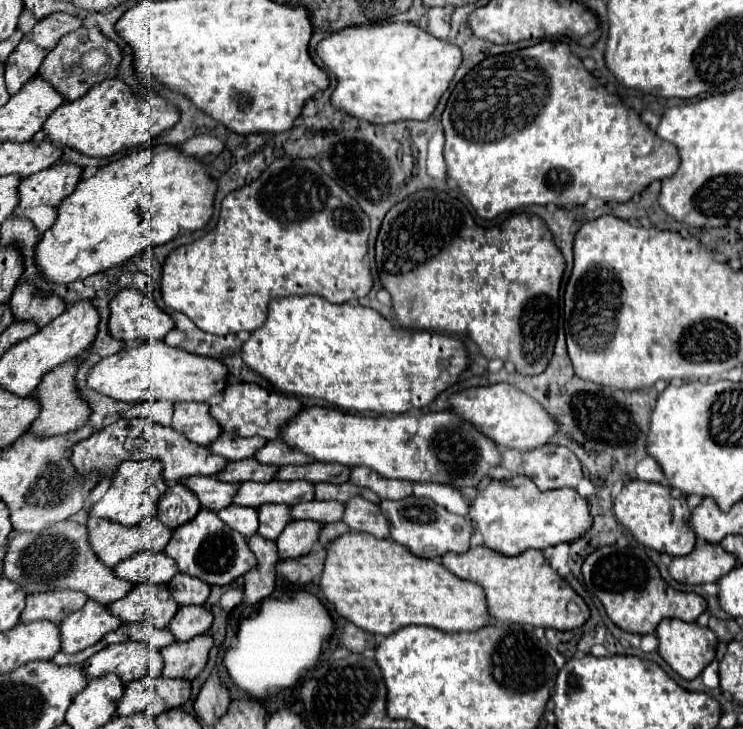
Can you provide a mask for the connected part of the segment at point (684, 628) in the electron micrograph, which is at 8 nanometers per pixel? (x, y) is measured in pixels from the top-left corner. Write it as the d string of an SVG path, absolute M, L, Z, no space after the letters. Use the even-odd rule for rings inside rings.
M664 619L658 629L658 651L662 655L662 659L684 679L696 679L702 669L716 657L716 647L718 647L718 637L714 631L710 631L708 627L700 627L698 623L686 623L680 619Z

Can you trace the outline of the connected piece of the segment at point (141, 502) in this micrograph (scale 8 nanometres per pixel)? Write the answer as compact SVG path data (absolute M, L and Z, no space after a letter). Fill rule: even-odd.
M156 459L148 461L122 461L116 469L116 475L112 477L110 489L104 493L104 497L90 509L92 517L110 519L116 523L122 523L126 527L138 525L148 515L154 515L158 511L158 501L162 491L166 489L166 481L162 477L162 463ZM134 479L134 481L128 481Z

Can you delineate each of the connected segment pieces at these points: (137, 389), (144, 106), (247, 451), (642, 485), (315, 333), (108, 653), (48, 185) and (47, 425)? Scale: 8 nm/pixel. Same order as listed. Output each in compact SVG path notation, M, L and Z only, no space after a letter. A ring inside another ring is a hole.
M144 341L142 345L136 345L132 349L122 349L120 353L112 355L112 357L104 357L98 365L94 365L88 373L88 385L92 389L96 389L102 395L108 395L116 401L160 401L160 399L168 399L168 401L208 401L214 395L220 395L226 389L228 383L228 367L212 357L204 357L204 355L194 355L188 353L184 349L178 347L170 347L166 343L160 341Z
M114 77L92 85L84 97L62 103L46 119L44 131L46 139L58 143L60 147L72 147L90 157L110 157L118 151L138 147L166 129L172 129L178 119L178 107L164 101L156 91L148 91L144 97L138 97L130 85Z
M222 433L210 445L210 451L216 455L222 455L228 461L240 461L240 459L252 457L260 447L264 447L264 443L266 439L260 439L260 437L240 437L240 435Z
M628 481L614 499L614 515L622 527L626 527L638 543L668 555L688 555L694 549L696 533L690 527L690 509L680 499L674 499L670 487L662 483Z
M318 295L274 299L268 307L266 323L252 331L252 337L244 343L242 359L284 395L324 399L348 413L378 413L388 417L428 407L442 391L458 383L470 365L470 353L456 337L394 327L376 309L350 303L332 305Z
M114 643L104 647L86 659L84 669L88 677L100 677L104 673L118 673L124 683L130 683L146 673L148 665L156 659L162 659L158 649L148 647L146 643Z
M56 163L44 171L38 171L22 179L18 193L18 209L30 209L38 205L58 207L68 195L74 193L82 175L82 167L74 163Z
M80 357L70 359L70 361L66 361L66 363L58 365L58 367L54 367L52 371L48 371L48 373L44 375L44 379L40 381L40 387L36 387L36 391L34 391L34 395L32 395L34 399L40 401L40 415L38 415L38 419L32 423L32 427L30 427L28 431L38 433L38 435L42 435L42 437L48 437L48 435L56 435L56 433L60 435L60 433L74 431L74 429L82 427L82 425L88 421L92 409L90 409L90 405L86 405L86 401L80 397L78 387L76 387L78 359L80 359Z

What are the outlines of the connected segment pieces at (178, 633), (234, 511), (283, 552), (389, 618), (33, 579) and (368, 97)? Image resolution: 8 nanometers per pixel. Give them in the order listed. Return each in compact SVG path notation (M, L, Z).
M184 605L170 621L170 631L176 641L188 641L200 633L206 633L212 625L212 609L208 605Z
M230 505L218 511L218 515L224 523L228 523L228 527L240 531L244 537L252 537L258 531L258 511L252 507Z
M292 521L286 525L282 535L276 539L278 553L282 559L296 559L308 555L318 543L318 535L324 523L318 521Z
M346 533L342 537L338 537L330 547L326 547L328 551L328 557L326 557L326 563L324 563L324 573L322 573L322 579L320 579L320 589L322 593L326 595L328 601L332 601L336 605L336 611L346 617L348 621L352 621L354 625L358 625L360 629L364 631L370 631L370 633L376 633L376 635L390 635L402 627L408 627L408 625L428 625L428 627L436 627L436 629L442 629L442 631L476 631L480 627L486 627L488 625L488 605L486 605L486 595L484 595L484 589L478 585L478 583L472 583L472 581L466 581L466 579L460 579L456 575L452 575L442 563L434 561L434 559L422 559L422 557L416 557L408 547L404 545L398 545L396 541L392 539L376 539L372 537L370 533Z
M70 519L56 523L54 527L40 533L12 531L12 535L8 535L8 545L4 555L4 577L20 583L26 593L76 589L84 591L88 597L104 605L114 603L132 589L130 581L116 577L114 571L106 567L92 551L86 525L80 525Z
M390 20L384 21L384 25L373 23L346 27L338 33L332 33L328 39L320 41L316 51L338 79L338 87L332 93L332 105L370 123L394 123L408 119L426 121L434 113L442 93L448 89L458 65L462 63L460 47L432 37L428 31L420 29L414 23Z

